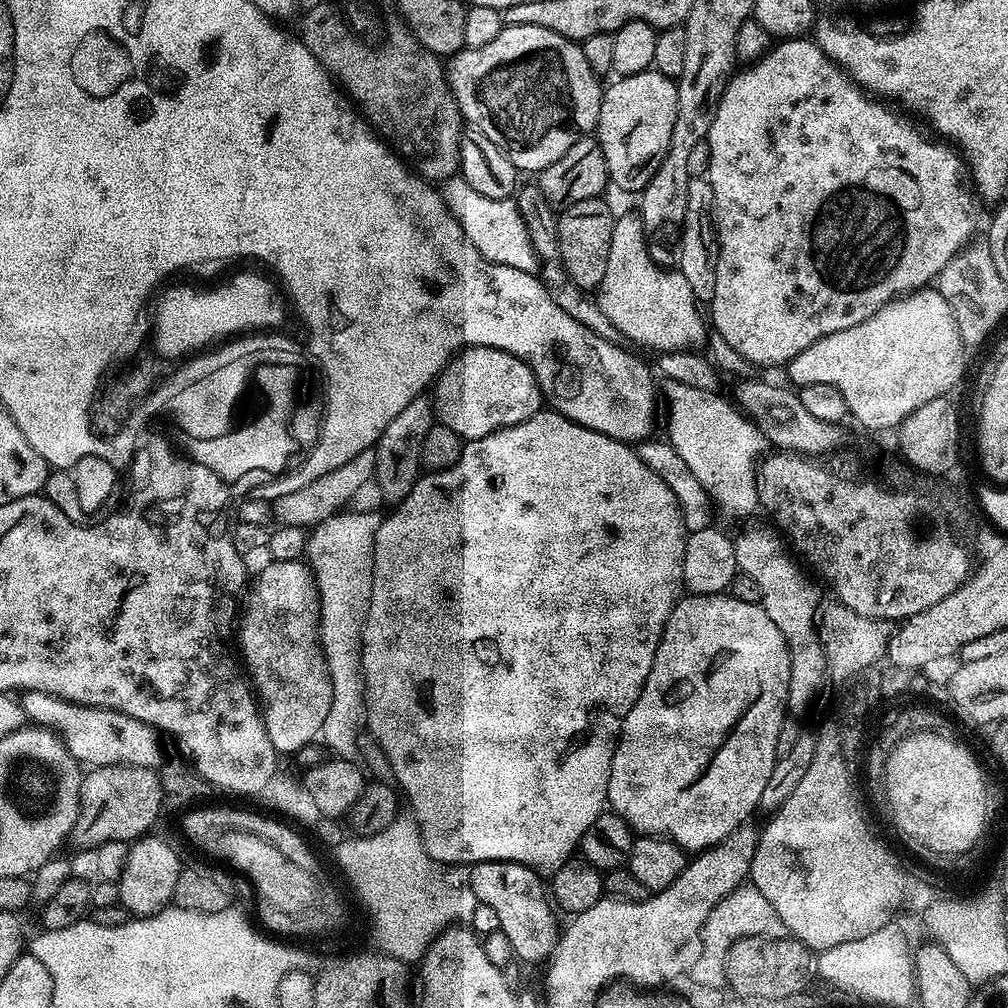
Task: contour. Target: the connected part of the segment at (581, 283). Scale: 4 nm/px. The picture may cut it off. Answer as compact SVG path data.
M595 196L582 202L574 202L559 213L558 230L559 261L579 288L599 289L602 278L606 278L606 261L610 258L610 237L614 235L616 216L604 198Z

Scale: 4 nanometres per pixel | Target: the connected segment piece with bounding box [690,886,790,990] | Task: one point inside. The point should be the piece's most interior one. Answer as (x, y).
(745, 912)

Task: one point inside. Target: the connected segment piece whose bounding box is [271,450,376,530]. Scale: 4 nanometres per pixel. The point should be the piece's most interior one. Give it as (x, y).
(310, 505)

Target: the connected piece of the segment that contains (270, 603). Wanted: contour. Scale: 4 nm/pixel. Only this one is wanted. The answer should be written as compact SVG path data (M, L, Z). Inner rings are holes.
M300 560L268 564L250 594L245 612L243 609L238 652L258 693L270 742L277 753L295 754L323 733L332 683L320 645L320 600L315 576Z

